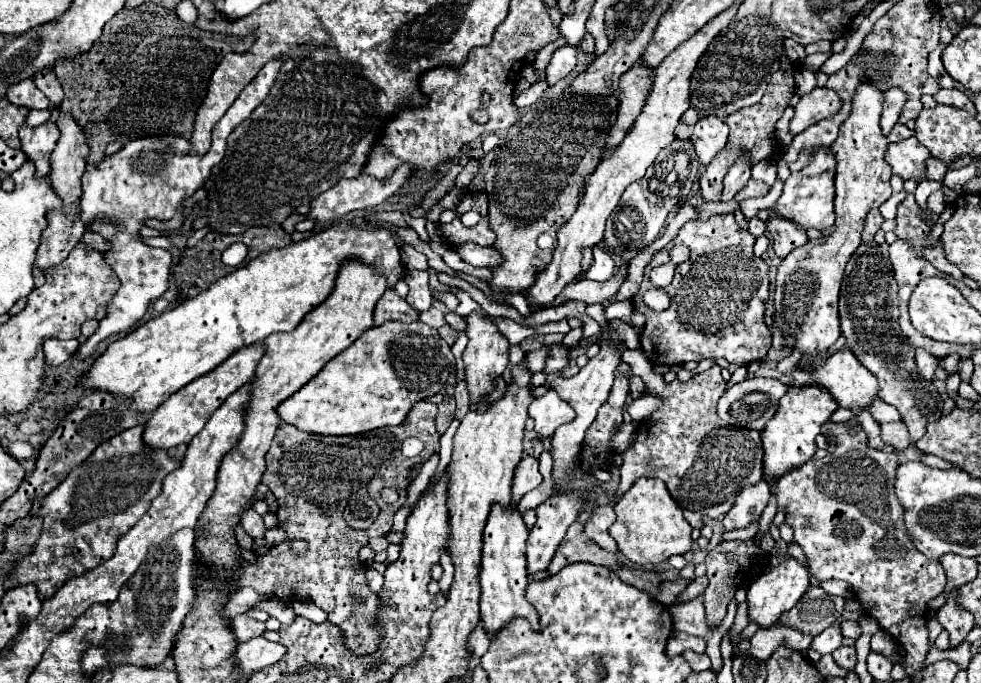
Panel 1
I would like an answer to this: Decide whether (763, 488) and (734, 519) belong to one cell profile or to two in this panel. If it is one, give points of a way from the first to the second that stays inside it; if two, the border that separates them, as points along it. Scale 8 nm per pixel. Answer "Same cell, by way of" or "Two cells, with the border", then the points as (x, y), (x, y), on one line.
Same cell, by way of (745, 503)

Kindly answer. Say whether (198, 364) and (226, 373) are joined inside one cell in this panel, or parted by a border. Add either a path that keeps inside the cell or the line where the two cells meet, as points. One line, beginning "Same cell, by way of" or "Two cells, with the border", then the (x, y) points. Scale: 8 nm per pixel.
Two cells, with the border (173, 395), (181, 391), (182, 387), (191, 383), (194, 379), (203, 377), (206, 373), (216, 369), (218, 365), (224, 363), (236, 351), (254, 345)

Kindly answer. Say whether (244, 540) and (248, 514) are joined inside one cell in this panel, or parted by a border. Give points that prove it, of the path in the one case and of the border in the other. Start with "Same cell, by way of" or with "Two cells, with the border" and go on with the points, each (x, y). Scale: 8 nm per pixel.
Two cells, with the border (240, 522), (244, 526), (246, 533), (248, 533), (250, 537), (253, 537), (254, 540)

